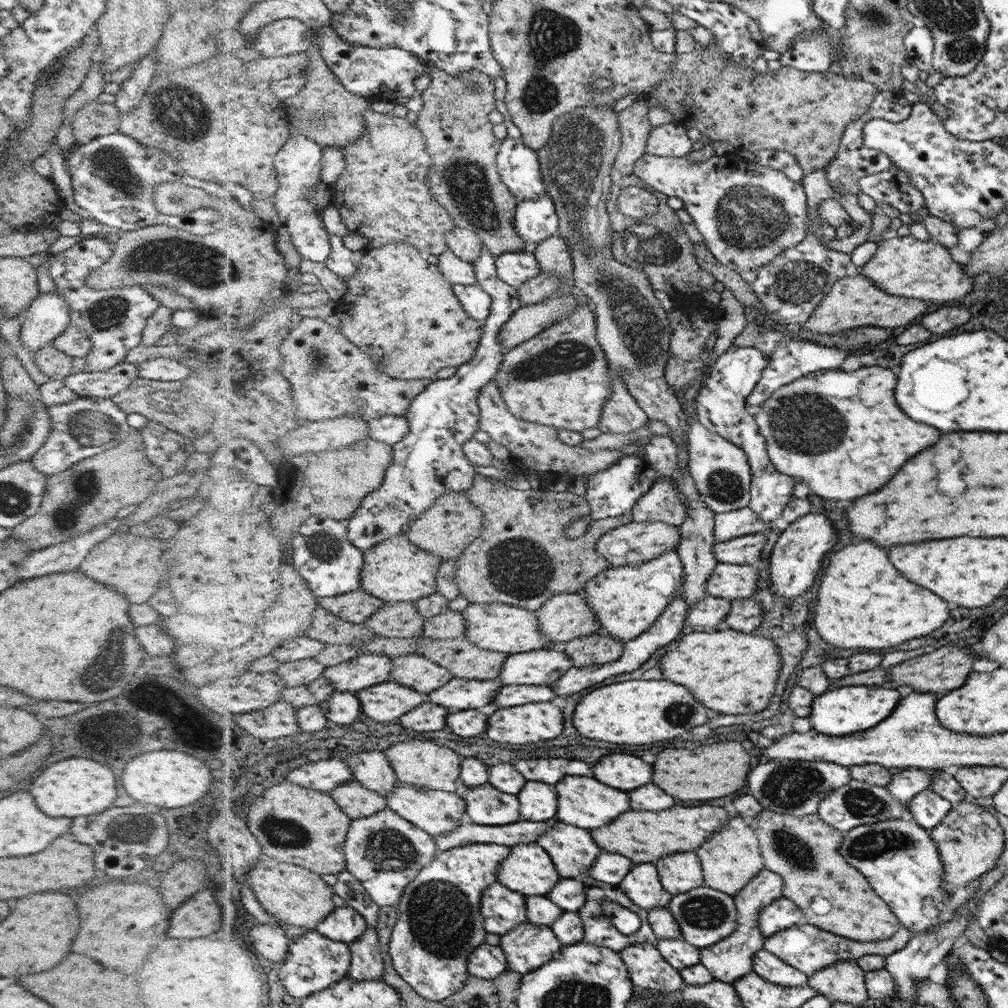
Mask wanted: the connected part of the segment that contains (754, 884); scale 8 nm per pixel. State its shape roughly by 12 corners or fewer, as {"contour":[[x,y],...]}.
{"contour":[[761,873],[733,897],[737,930],[701,949],[715,980],[753,972],[764,948],[759,912],[783,896],[785,881]]}

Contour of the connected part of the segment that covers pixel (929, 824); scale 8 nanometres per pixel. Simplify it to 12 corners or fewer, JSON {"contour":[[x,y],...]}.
{"contour":[[928,788],[908,805],[912,820],[938,826],[955,804]]}

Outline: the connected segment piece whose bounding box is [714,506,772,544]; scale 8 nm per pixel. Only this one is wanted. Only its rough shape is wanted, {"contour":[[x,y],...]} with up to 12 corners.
{"contour":[[749,506],[717,513],[717,544],[746,534],[766,532]]}

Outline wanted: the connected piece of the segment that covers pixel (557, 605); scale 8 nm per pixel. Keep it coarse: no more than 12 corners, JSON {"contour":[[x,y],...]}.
{"contour":[[582,592],[536,611],[554,650],[602,626]]}

